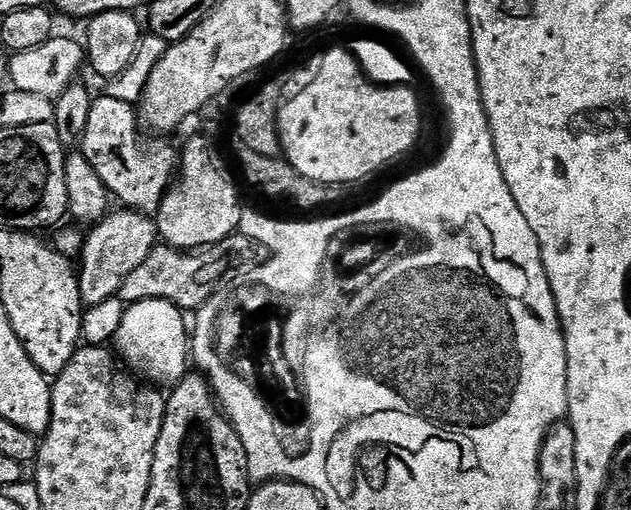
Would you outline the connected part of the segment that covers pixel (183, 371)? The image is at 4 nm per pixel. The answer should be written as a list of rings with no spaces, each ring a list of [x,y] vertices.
[[[148,299],[126,305],[124,319],[120,319],[120,327],[112,338],[117,356],[151,386],[173,387],[179,384],[188,373],[188,325],[186,329],[186,321],[182,317],[185,317],[183,310],[164,299]]]

